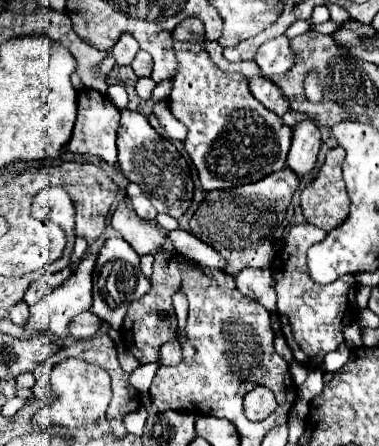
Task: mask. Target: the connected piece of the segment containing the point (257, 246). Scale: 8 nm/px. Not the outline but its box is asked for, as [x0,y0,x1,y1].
[190,167,298,275]

